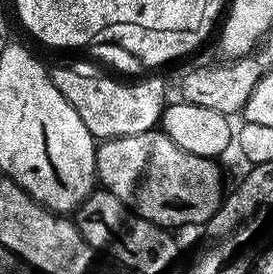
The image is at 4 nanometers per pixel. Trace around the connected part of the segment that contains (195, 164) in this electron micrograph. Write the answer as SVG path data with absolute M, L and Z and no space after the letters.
M159 130L134 134L126 138L110 138L96 145L96 174L99 183L109 192L113 192L122 203L129 205L133 212L142 218L160 225L161 228L177 230L183 224L203 225L220 209L226 187L220 181L220 168L215 159L207 160L198 154L174 146L170 138Z

